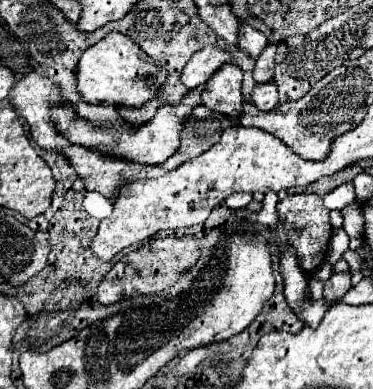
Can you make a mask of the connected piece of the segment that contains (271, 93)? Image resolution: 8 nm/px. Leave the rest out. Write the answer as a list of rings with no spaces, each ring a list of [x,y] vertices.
[[[269,81],[265,85],[257,85],[251,93],[251,101],[259,111],[271,111],[279,103],[277,85],[273,81]]]

